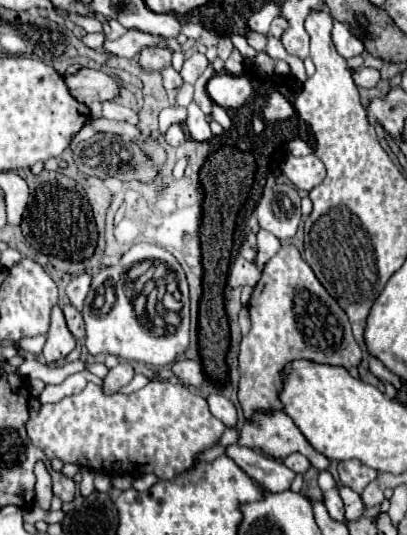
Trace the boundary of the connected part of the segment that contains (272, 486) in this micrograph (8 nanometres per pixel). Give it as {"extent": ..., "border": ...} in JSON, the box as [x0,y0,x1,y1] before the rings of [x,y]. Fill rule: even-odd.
{"extent":[227,445,295,493],"border":[[[229,445],[227,455],[257,483],[261,483],[269,493],[281,493],[287,491],[291,481],[295,479],[295,471],[287,469],[283,463],[277,459],[269,459],[253,449],[239,447],[239,445]]]}

